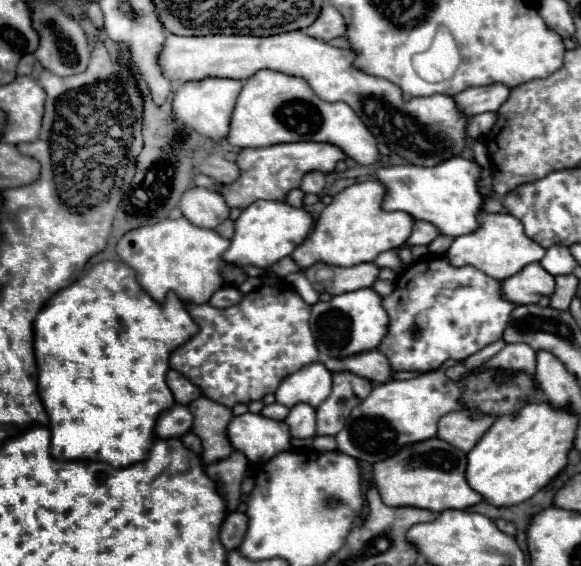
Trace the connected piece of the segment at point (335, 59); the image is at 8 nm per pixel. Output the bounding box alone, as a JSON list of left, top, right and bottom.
[161,32,469,166]

